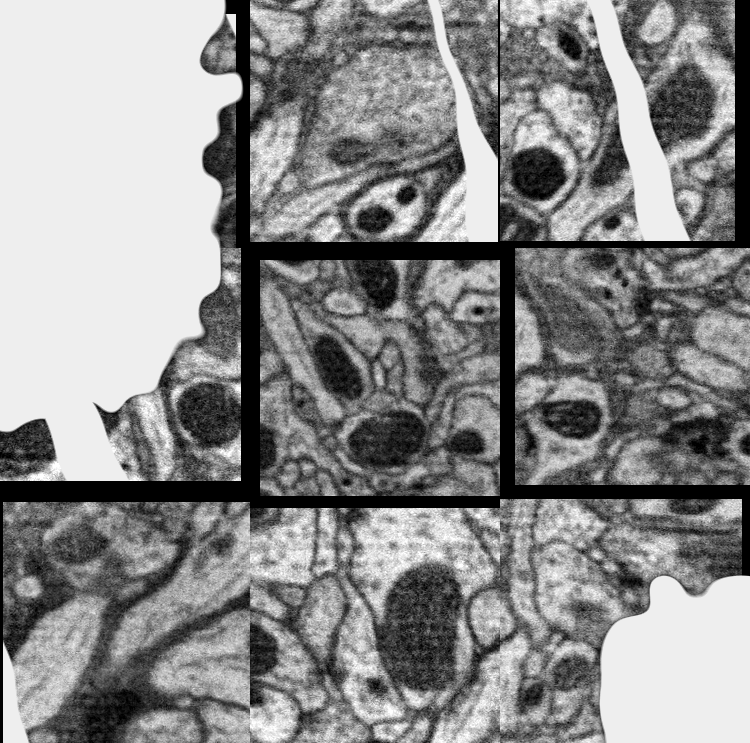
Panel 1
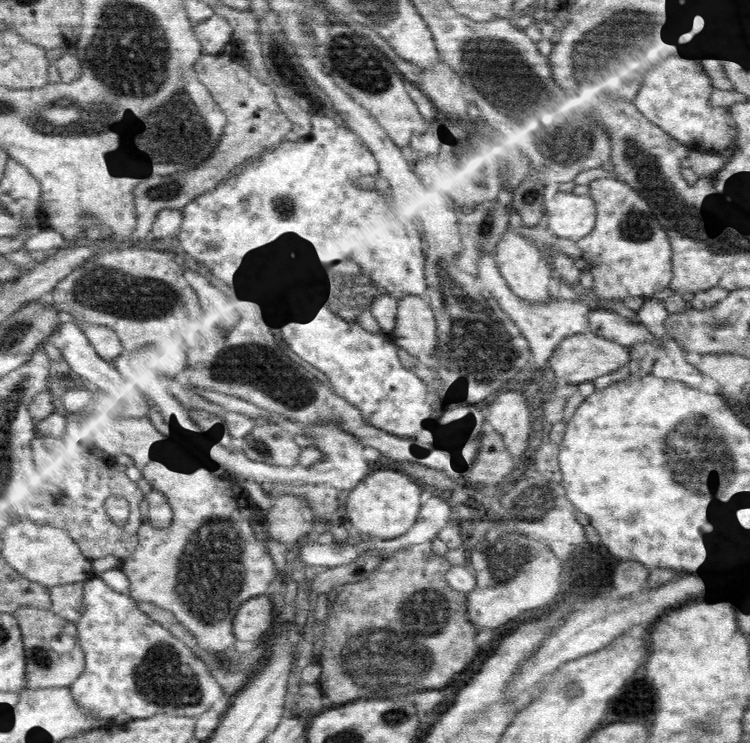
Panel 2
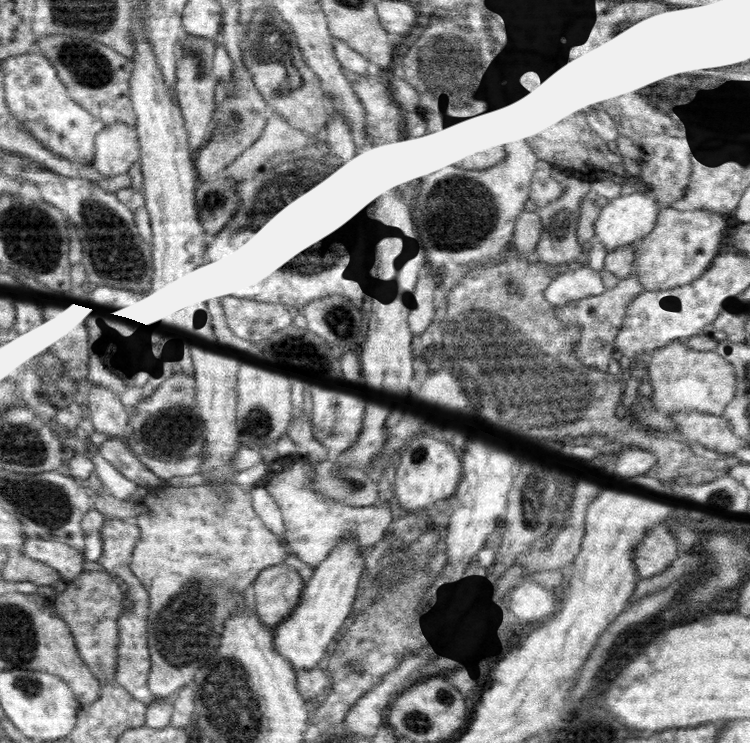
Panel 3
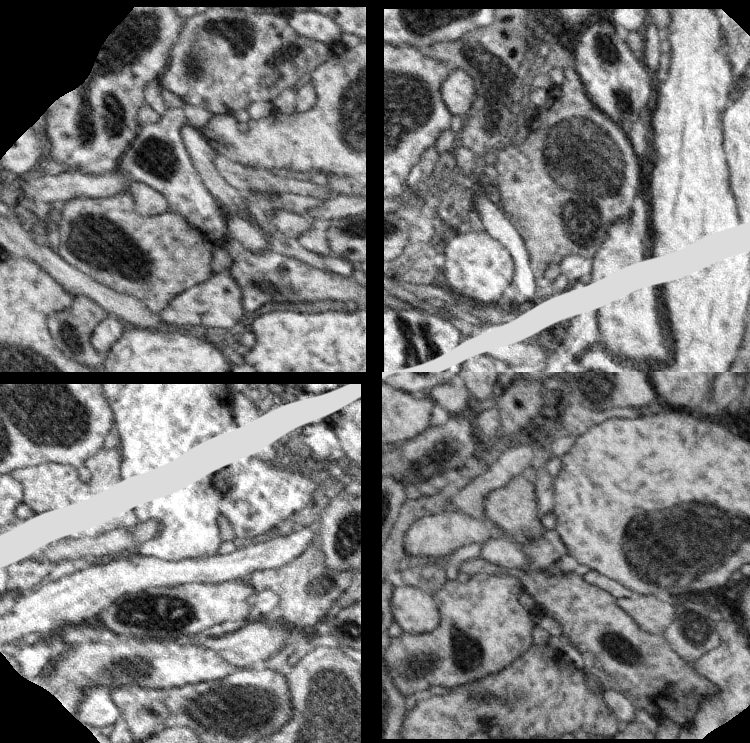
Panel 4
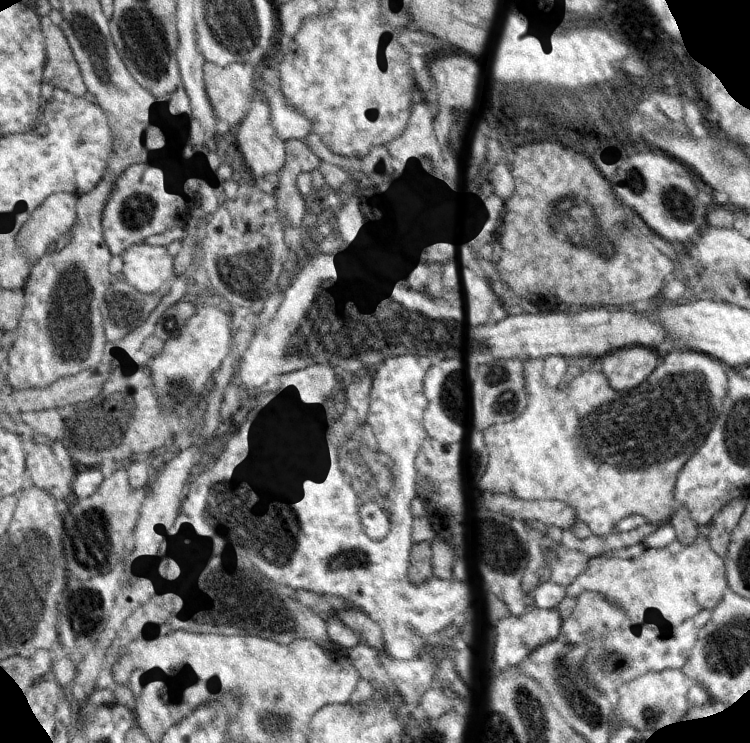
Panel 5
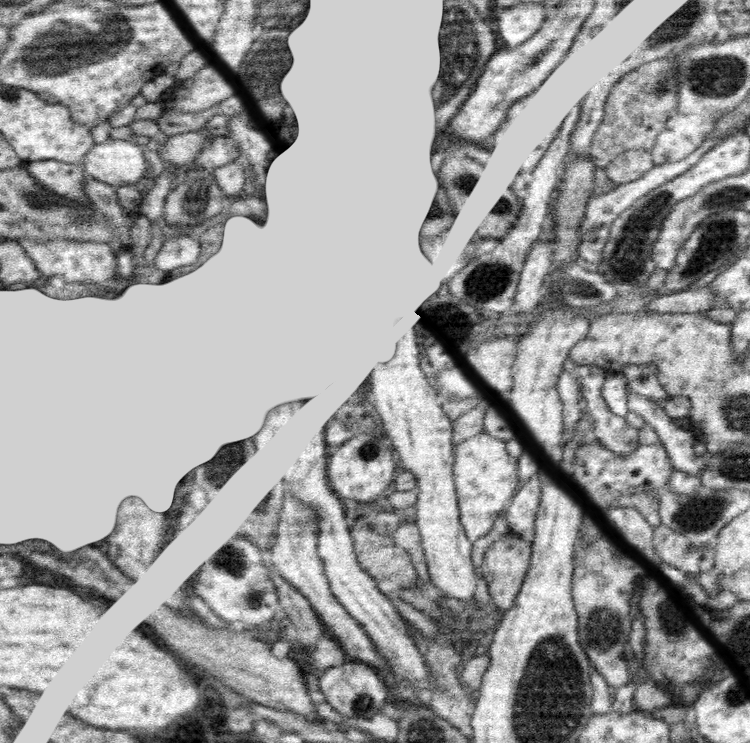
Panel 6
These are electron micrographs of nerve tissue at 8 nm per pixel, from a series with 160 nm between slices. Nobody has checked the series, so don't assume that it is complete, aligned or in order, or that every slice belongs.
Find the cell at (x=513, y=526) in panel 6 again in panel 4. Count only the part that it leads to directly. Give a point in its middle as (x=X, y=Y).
(x=390, y=109)

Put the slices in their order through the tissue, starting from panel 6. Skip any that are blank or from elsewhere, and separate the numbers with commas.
6, 3, 1, 5, 2, 4

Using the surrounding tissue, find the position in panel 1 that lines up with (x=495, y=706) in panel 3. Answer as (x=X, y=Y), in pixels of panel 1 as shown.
(x=460, y=189)

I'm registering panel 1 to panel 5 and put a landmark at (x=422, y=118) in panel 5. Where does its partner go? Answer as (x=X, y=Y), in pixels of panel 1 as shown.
(x=115, y=514)

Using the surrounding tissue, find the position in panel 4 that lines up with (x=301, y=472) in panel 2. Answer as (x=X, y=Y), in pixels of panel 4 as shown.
(x=396, y=242)

